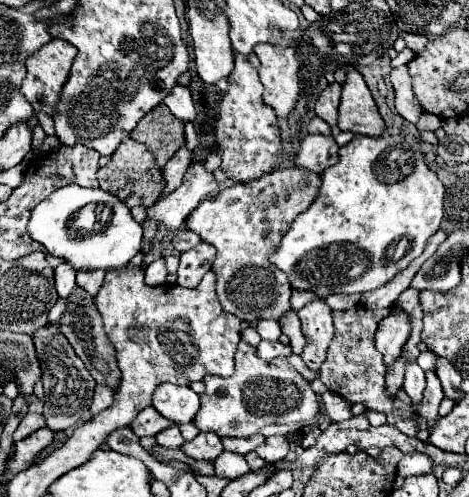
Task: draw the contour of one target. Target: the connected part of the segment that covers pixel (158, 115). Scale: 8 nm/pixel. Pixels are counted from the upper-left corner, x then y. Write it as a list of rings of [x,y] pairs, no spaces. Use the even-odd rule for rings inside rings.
[[[159,104],[153,108],[147,116],[141,118],[141,122],[135,126],[135,130],[129,134],[133,140],[145,144],[151,154],[155,154],[155,162],[159,168],[165,166],[165,162],[183,146],[185,124],[179,122],[165,104]]]

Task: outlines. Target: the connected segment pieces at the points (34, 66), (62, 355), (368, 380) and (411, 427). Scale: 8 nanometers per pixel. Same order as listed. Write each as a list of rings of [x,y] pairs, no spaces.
[[[51,40],[27,58],[27,62],[25,62],[27,64],[27,76],[21,84],[21,94],[27,98],[27,102],[33,106],[35,112],[55,116],[55,106],[59,102],[61,88],[67,82],[71,62],[75,56],[77,56],[77,48],[73,44],[69,44],[65,40]]]
[[[45,324],[35,334],[35,348],[37,358],[41,362],[41,382],[45,388],[45,408],[43,416],[47,420],[47,426],[57,430],[67,430],[69,426],[77,426],[81,420],[89,418],[89,404],[95,390],[95,380],[91,378],[89,370],[83,366],[81,358],[75,354],[73,346],[65,340],[65,336],[59,330],[59,324]]]
[[[355,306],[351,310],[335,310],[333,322],[335,322],[335,338],[327,350],[327,358],[319,370],[319,378],[323,384],[343,396],[345,400],[357,404],[363,402],[367,410],[385,412],[389,414],[393,410],[393,398],[385,394],[385,364],[381,354],[375,350],[375,330],[379,320],[383,320],[389,314],[389,308],[385,310],[367,310],[363,306]]]
[[[411,416],[411,418],[407,418],[407,420],[399,420],[395,426],[397,426],[403,434],[407,434],[407,436],[415,436],[417,430],[419,430],[415,416]]]

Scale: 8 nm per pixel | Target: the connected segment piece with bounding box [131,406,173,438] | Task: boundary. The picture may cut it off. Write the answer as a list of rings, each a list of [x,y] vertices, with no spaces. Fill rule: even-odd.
[[[147,406],[143,412],[137,414],[137,418],[131,422],[131,430],[141,438],[141,436],[155,436],[161,430],[173,426],[171,420],[163,418],[153,406]]]

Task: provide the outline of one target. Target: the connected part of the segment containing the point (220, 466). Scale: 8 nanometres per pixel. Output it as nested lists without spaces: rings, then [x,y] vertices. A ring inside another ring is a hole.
[[[223,452],[217,460],[215,460],[215,474],[219,478],[229,478],[235,480],[243,474],[247,474],[251,468],[247,466],[245,458],[241,454],[233,454],[233,452]]]

